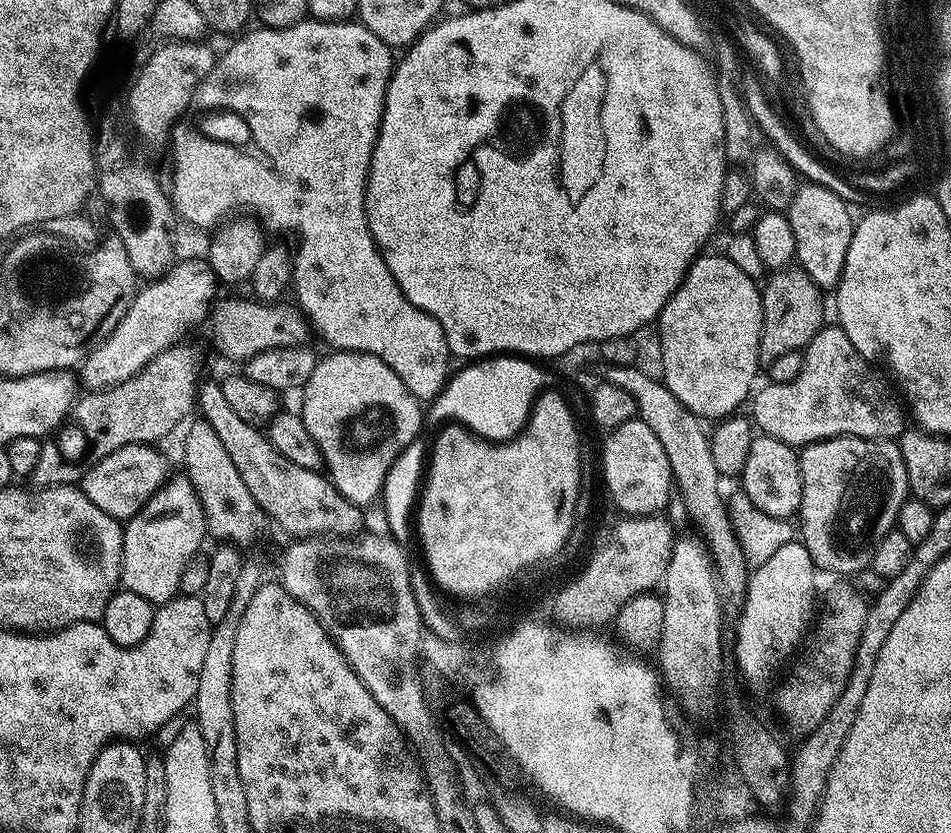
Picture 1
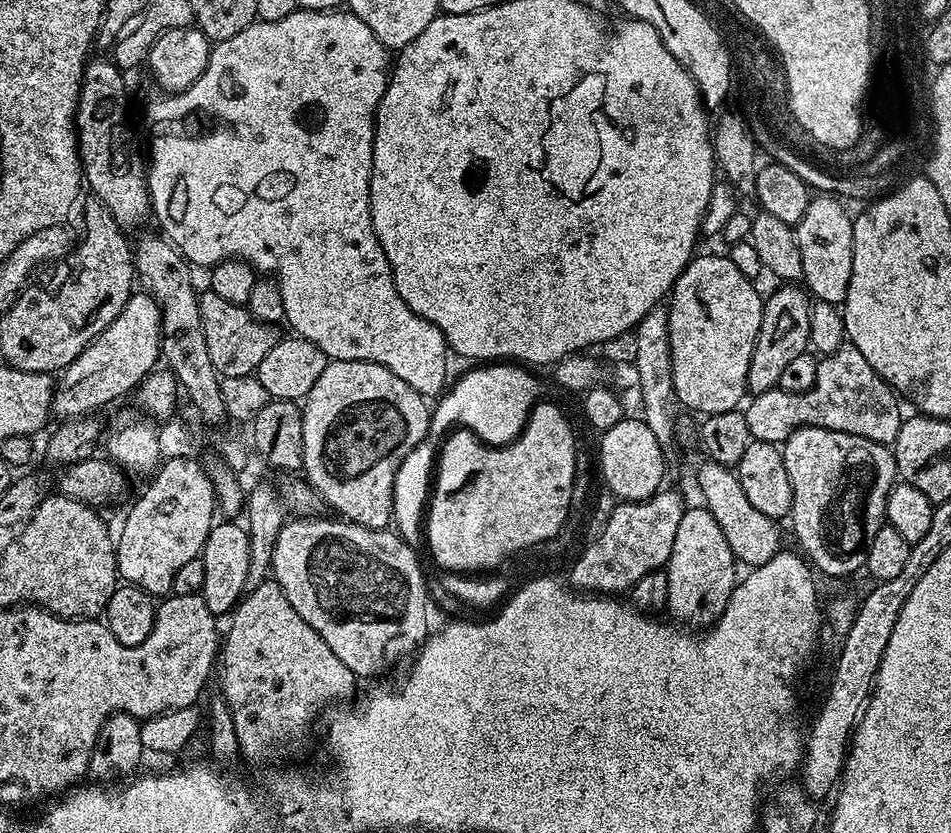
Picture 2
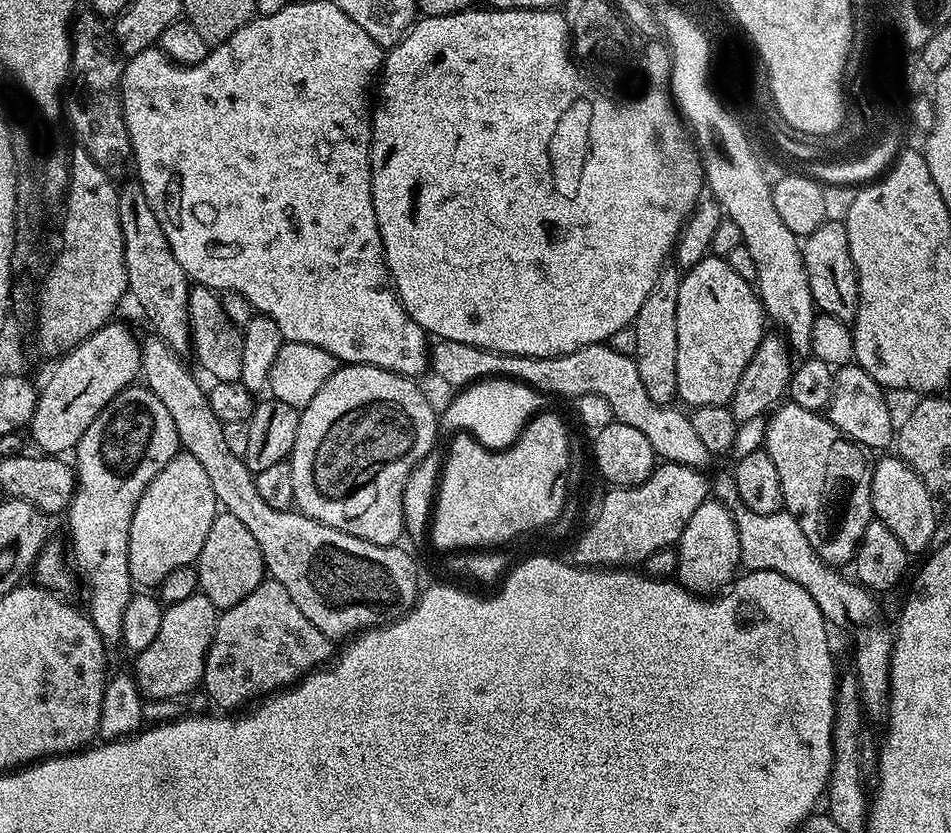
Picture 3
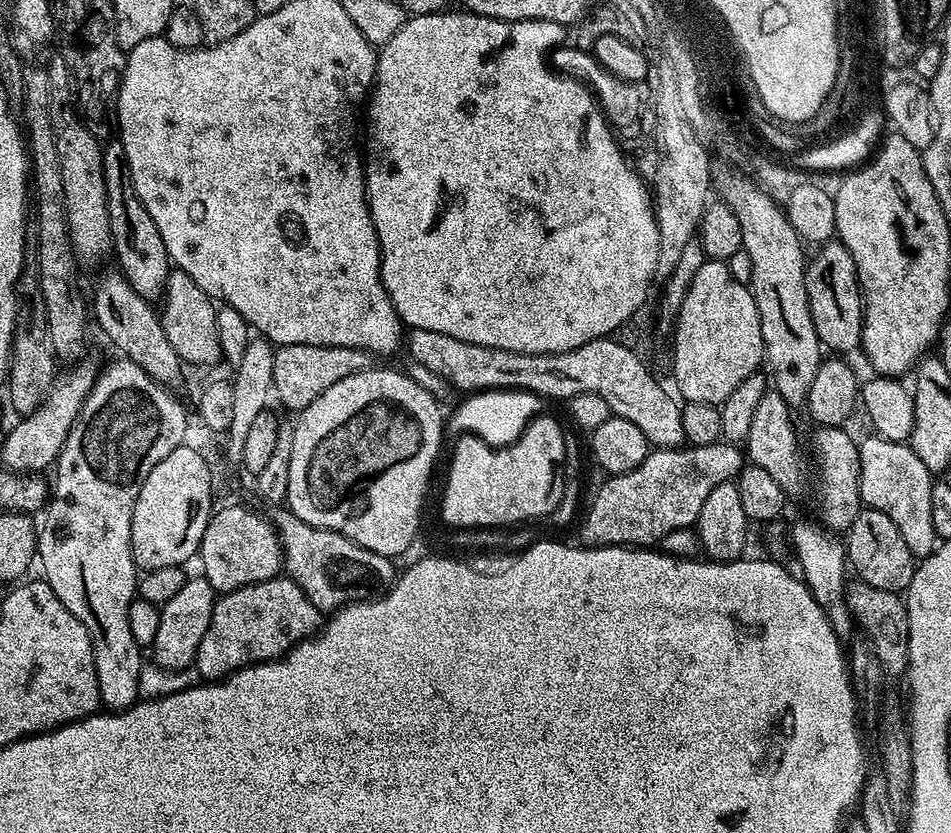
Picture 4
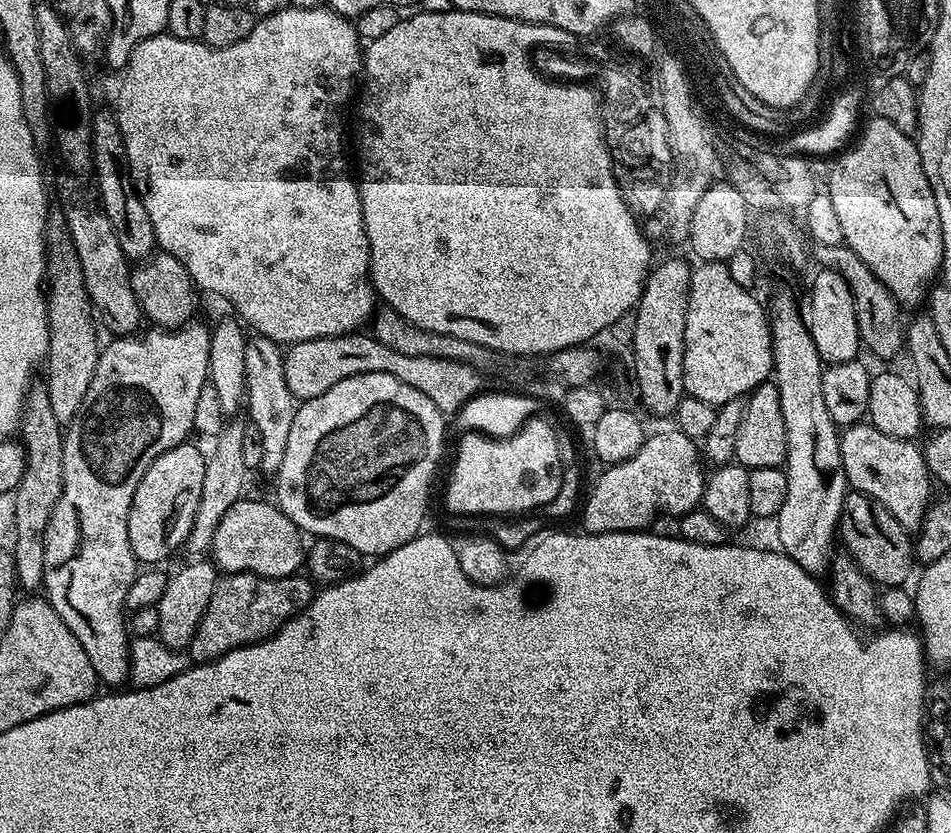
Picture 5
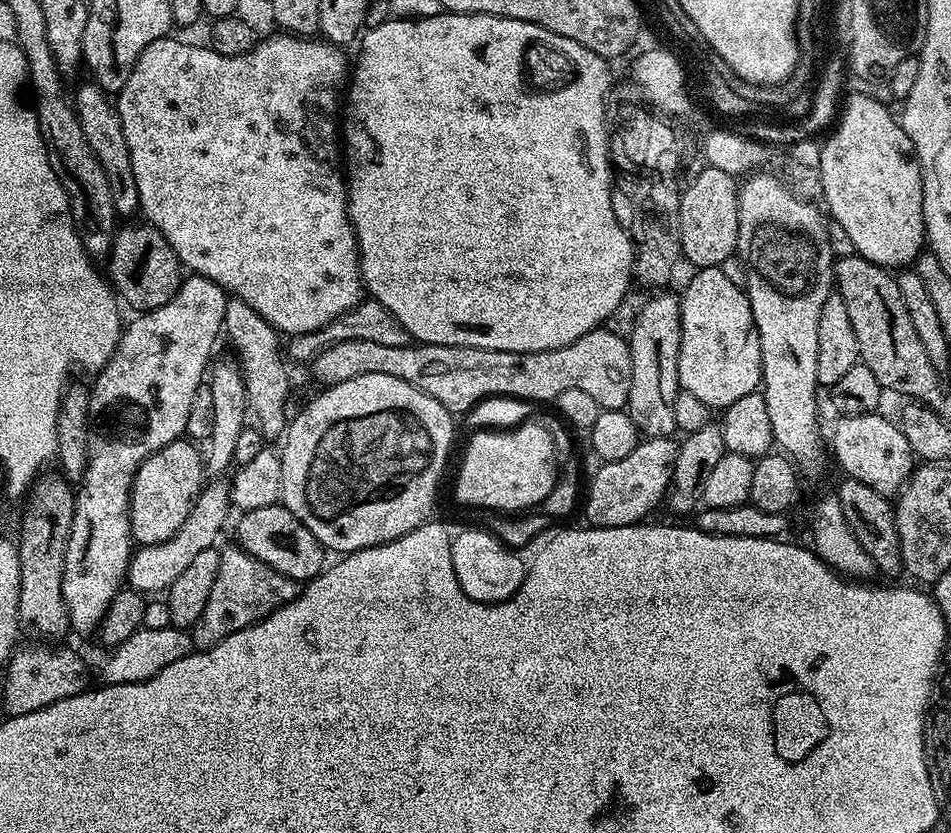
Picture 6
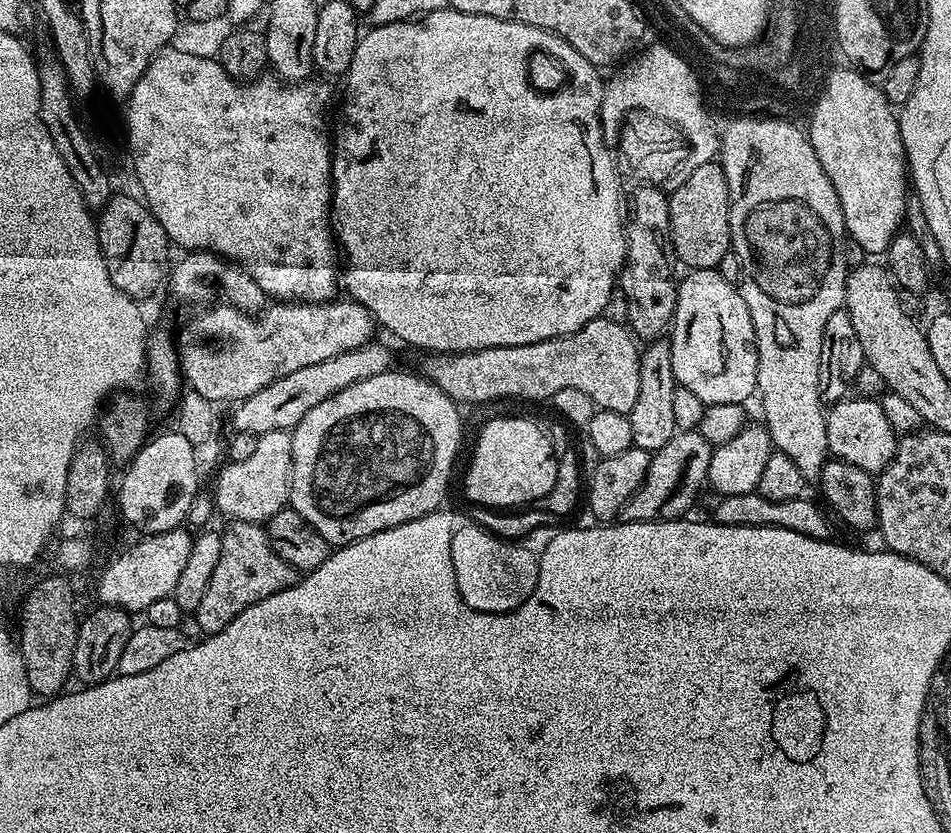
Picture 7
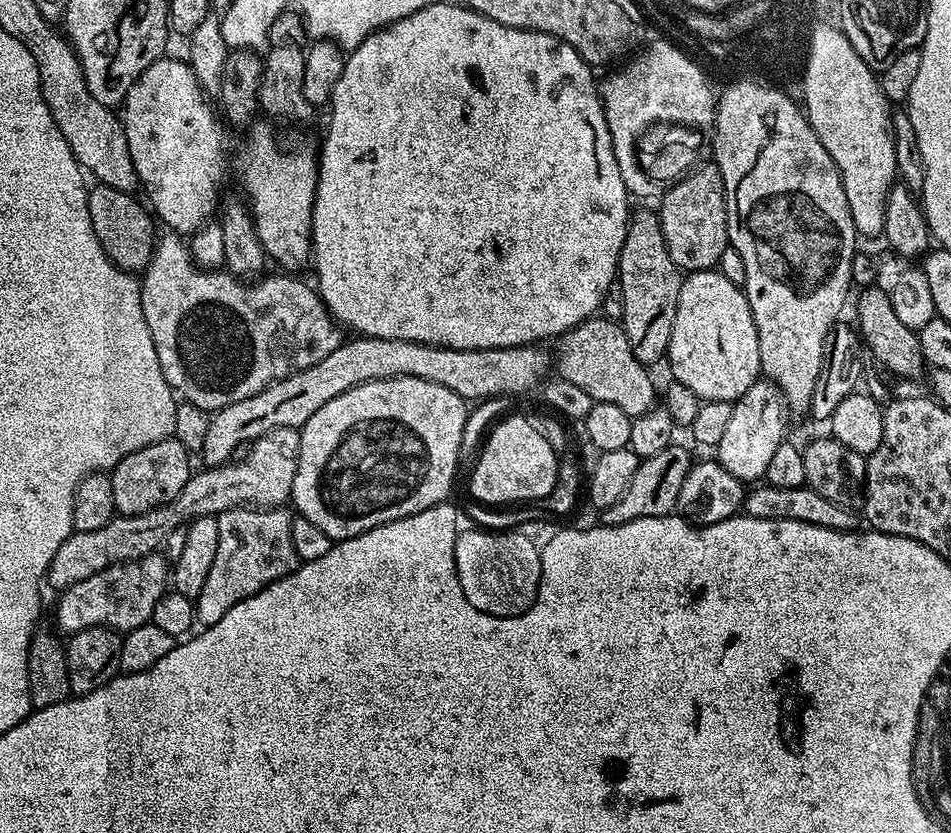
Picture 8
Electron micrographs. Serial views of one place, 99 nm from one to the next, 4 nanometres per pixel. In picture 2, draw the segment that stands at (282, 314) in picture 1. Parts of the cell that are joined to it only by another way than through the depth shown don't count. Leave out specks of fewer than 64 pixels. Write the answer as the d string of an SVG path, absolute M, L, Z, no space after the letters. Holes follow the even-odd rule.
M201 291L198 299L202 330L206 330L206 350L210 350L210 362L214 362L217 372L230 378L253 375L262 358L282 339L280 328L256 320L245 305L224 301L214 291Z

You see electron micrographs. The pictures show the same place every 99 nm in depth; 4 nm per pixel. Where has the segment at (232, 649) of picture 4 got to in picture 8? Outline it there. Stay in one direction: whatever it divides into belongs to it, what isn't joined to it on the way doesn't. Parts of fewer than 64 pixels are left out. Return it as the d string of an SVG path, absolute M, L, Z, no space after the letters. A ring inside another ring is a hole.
M238 507L216 516L218 554L206 577L206 586L194 598L196 618L201 625L211 626L238 602L258 594L267 586L288 576L302 561L292 541L293 513L281 507Z

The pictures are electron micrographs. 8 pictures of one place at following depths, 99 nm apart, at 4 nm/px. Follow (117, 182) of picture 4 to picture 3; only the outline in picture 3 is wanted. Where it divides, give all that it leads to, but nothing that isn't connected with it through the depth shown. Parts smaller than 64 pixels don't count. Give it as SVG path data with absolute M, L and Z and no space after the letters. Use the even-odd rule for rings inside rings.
M131 182L125 188L119 189L118 198L118 222L122 226L122 246L124 247L124 257L126 258L126 278L128 279L128 292L136 299L138 307L144 311L146 319L152 323L151 331L170 350L177 354L187 353L192 347L192 331L190 330L190 318L188 317L188 290L190 281L182 266L178 266L178 258L170 250L170 242L150 206L146 202L146 194L141 190L139 183Z

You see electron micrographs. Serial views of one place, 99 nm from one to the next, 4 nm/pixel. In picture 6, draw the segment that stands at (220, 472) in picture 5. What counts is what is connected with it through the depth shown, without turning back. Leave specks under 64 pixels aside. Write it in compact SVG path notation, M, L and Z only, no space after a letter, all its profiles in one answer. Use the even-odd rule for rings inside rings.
M222 478L205 483L198 494L196 505L190 510L190 514L186 514L186 522L178 526L173 536L166 538L166 542L145 544L133 551L132 561L128 563L127 587L141 594L167 593L168 587L186 571L186 566L190 566L190 561L197 554L202 554L202 550L217 543L216 540L231 510L230 484Z

